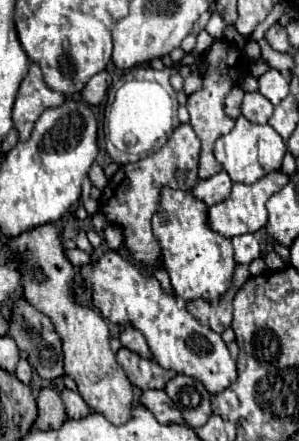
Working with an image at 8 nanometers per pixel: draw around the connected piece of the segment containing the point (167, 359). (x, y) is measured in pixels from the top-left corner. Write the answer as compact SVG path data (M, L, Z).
M110 251L96 263L84 265L82 277L92 287L92 301L100 313L120 327L136 327L148 341L154 361L176 373L198 379L210 395L224 391L238 377L236 361L218 333L200 325L186 309L186 299L170 297L160 289L160 283L138 263L130 263Z

